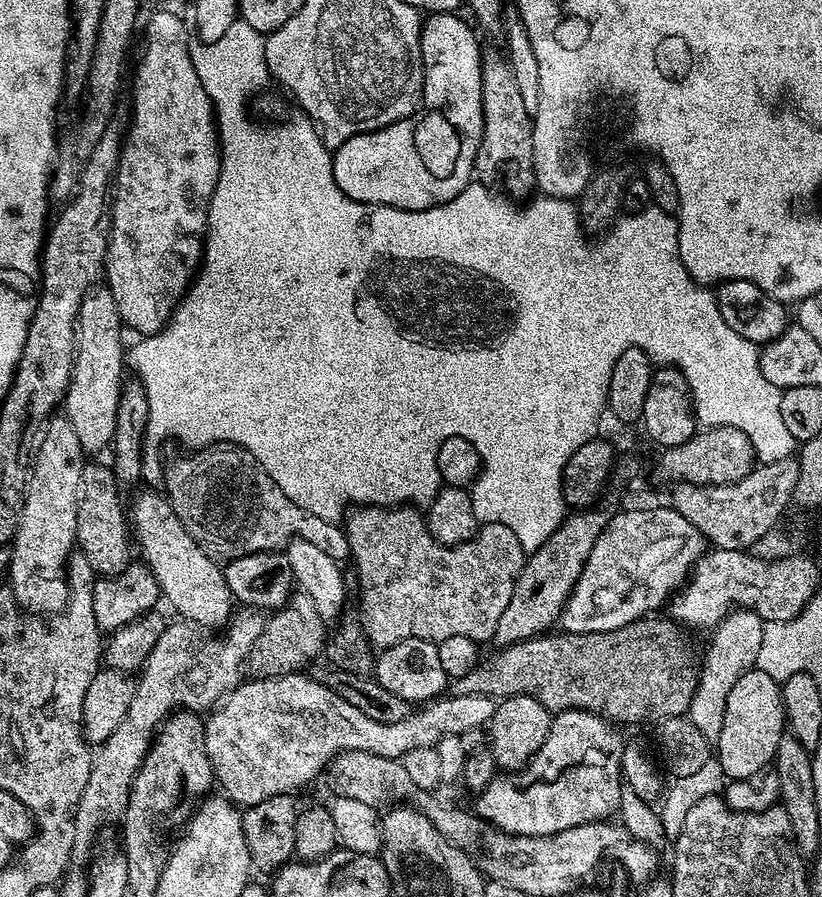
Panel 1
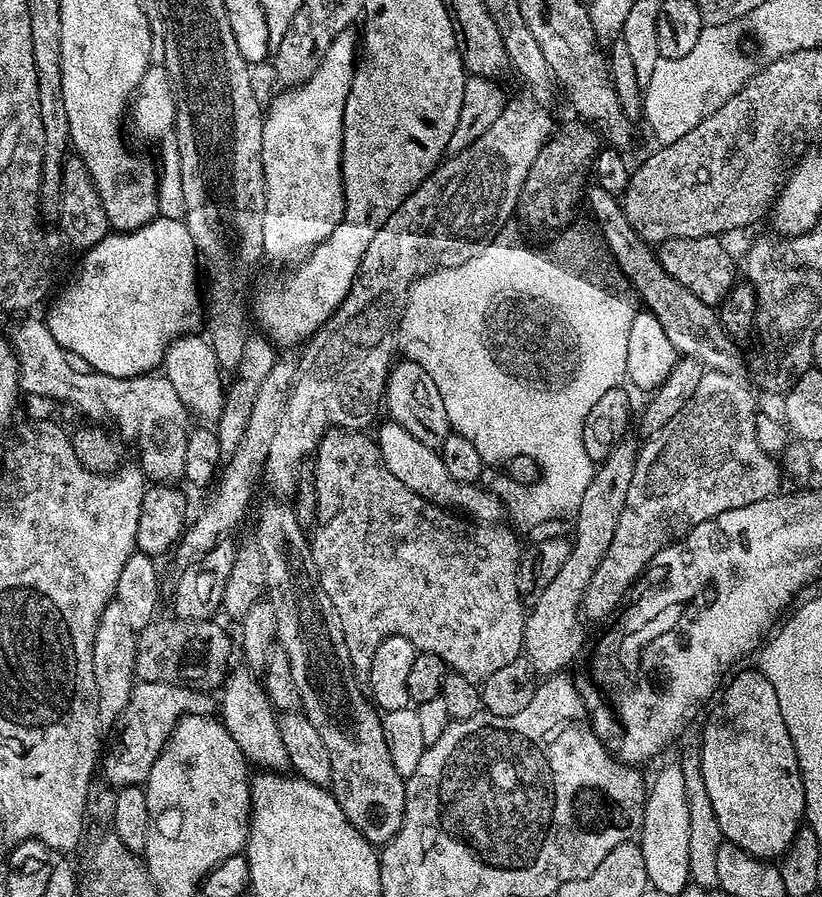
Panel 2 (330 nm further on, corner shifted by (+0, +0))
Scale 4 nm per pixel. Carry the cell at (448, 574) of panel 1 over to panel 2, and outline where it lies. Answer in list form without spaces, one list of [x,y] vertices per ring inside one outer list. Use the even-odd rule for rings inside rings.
[[[331,428],[320,439],[316,447],[316,525],[310,528],[310,543],[314,554],[314,566],[318,566],[318,578],[322,582],[322,590],[326,590],[326,598],[330,598],[330,606],[334,606],[334,614],[338,614],[338,622],[342,626],[342,638],[346,642],[346,654],[350,654],[350,666],[357,681],[367,681],[370,674],[370,662],[374,662],[374,653],[378,646],[391,636],[406,638],[420,652],[438,654],[442,662],[448,665],[453,673],[466,679],[482,682],[502,670],[509,662],[521,659],[524,650],[524,617],[526,604],[518,590],[520,577],[520,557],[522,543],[511,527],[500,528],[496,524],[482,524],[468,518],[461,518],[449,509],[431,504],[426,498],[414,494],[394,474],[390,474],[386,462],[382,462],[380,445],[375,439],[368,437],[364,430],[350,428]]]

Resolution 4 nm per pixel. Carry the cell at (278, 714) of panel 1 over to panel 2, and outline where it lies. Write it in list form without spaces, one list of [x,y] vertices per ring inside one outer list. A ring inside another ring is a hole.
[[[142,680],[133,684],[130,702],[124,707],[124,713],[118,721],[120,737],[117,738],[112,753],[102,760],[105,778],[115,786],[147,785],[150,766],[158,762],[162,750],[168,745],[168,739],[172,737],[176,723],[189,714],[208,714],[213,711],[214,700],[208,696],[211,695],[207,691],[175,682],[159,684]]]

